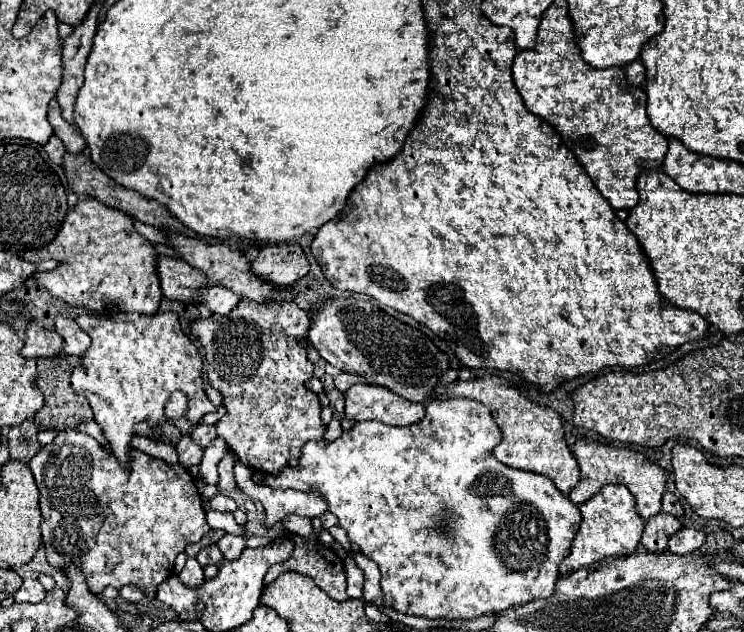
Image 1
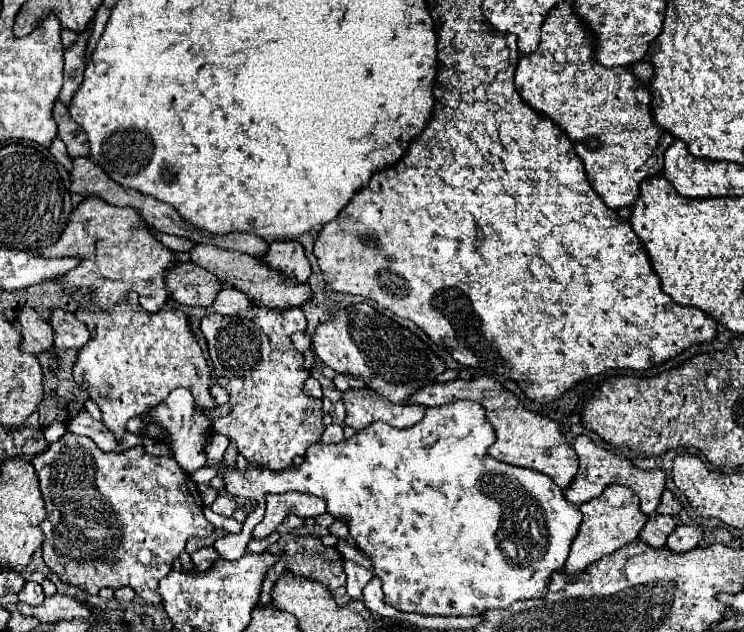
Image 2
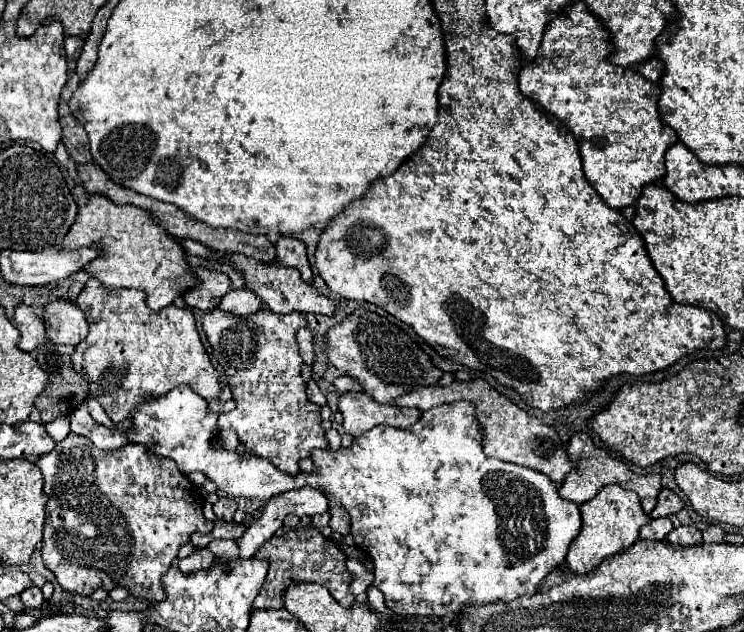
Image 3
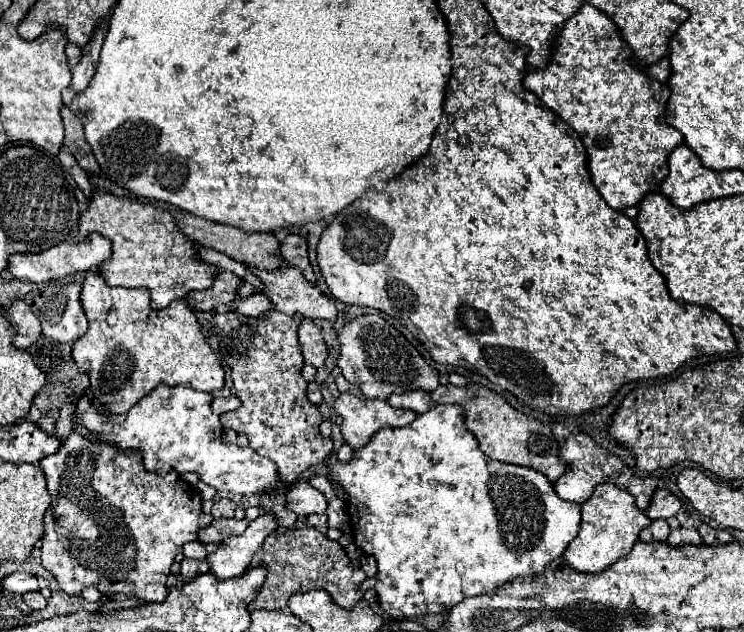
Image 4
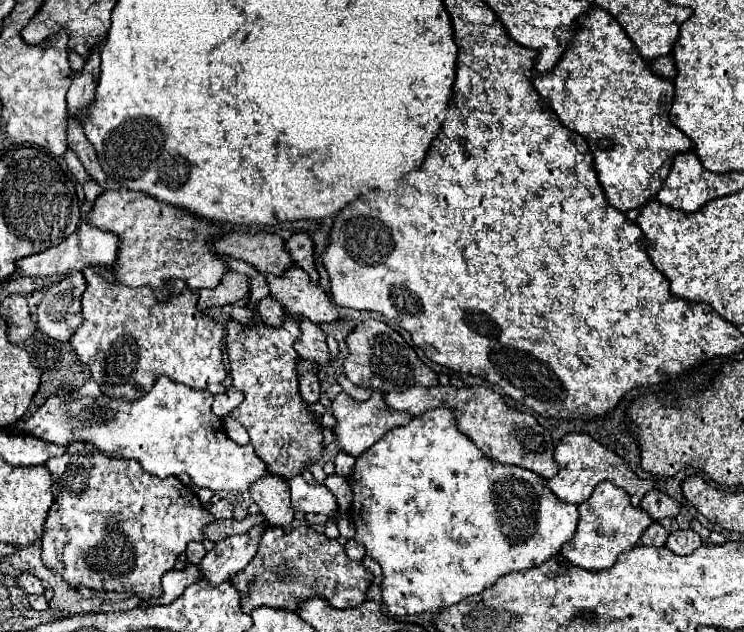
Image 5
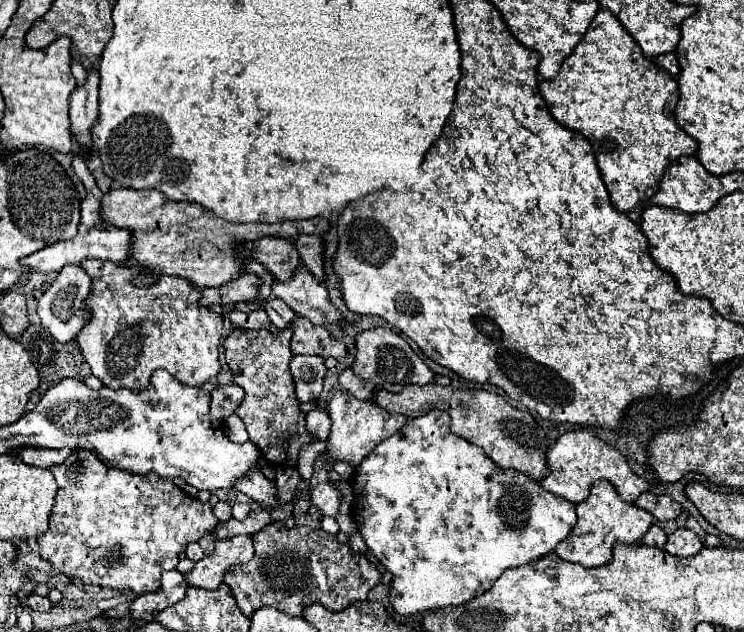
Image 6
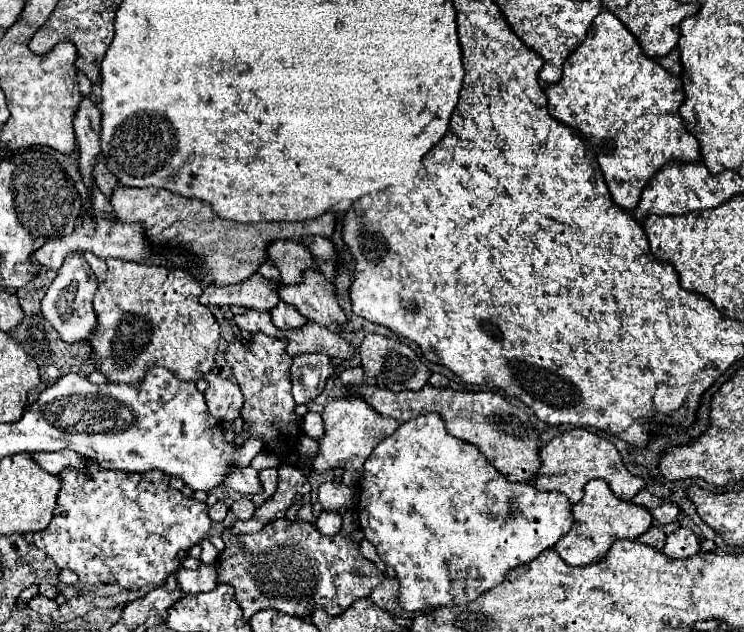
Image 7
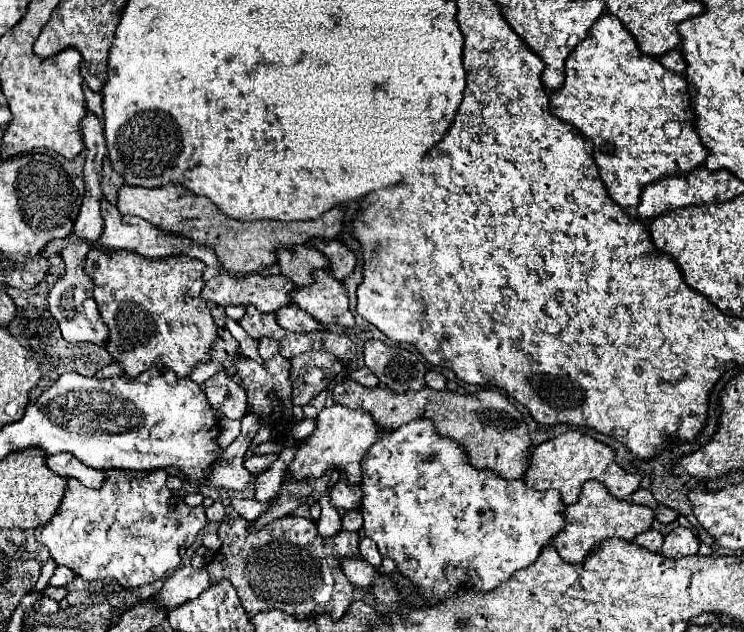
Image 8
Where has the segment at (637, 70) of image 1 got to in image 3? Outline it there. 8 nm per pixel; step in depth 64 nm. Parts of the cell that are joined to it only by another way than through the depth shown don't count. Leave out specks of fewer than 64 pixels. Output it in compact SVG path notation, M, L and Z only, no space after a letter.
M658 58L648 60L648 62L644 62L644 64L640 66L640 74L642 74L644 78L648 78L650 82L660 82L660 78L662 78L662 74L664 74L664 64L658 62Z

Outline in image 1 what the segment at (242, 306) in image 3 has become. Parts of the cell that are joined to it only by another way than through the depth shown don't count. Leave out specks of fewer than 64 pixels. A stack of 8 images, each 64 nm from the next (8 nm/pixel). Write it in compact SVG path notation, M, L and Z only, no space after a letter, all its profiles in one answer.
M210 286L202 290L202 306L210 308L214 314L228 314L242 298L234 294L232 290L226 290L224 286Z

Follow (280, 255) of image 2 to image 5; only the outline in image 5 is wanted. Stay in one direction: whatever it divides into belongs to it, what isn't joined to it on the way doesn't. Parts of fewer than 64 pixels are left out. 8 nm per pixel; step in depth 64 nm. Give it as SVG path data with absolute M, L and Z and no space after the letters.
M306 232L292 234L286 240L286 250L290 250L288 254L292 256L292 260L308 272L312 282L318 282L320 276L318 276L318 270L316 270L316 264L314 264L314 240Z

